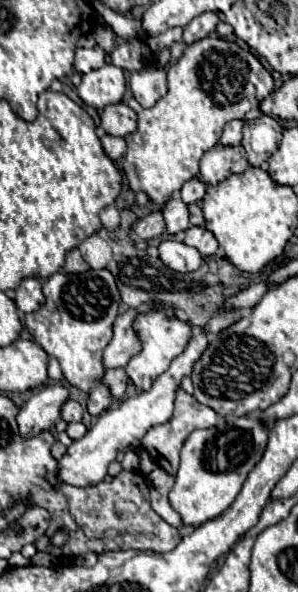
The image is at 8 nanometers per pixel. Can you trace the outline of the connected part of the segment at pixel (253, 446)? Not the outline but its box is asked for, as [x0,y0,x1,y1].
[169,415,269,527]

